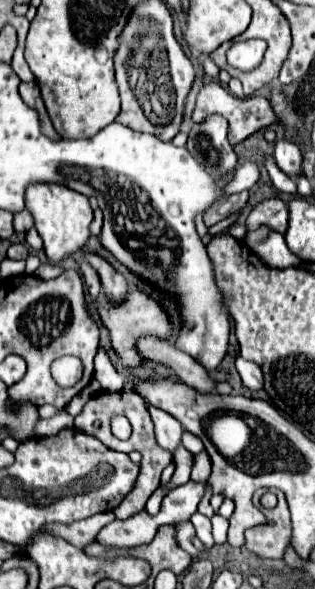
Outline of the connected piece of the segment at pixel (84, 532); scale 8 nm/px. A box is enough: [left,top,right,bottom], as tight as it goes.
[49,512,115,548]

